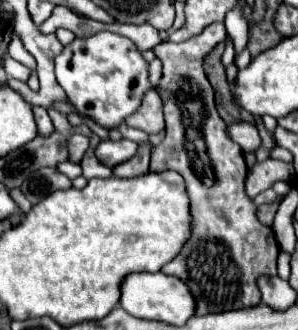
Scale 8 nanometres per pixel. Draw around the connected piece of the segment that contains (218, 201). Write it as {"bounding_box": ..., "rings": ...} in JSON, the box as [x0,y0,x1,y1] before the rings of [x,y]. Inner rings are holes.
{"bounding_box":[149,24,279,314],"rings":[[[209,24],[199,38],[181,44],[163,42],[155,46],[157,58],[163,62],[163,78],[159,96],[165,106],[165,140],[153,148],[149,172],[177,170],[185,178],[191,214],[191,236],[179,254],[161,270],[181,278],[195,302],[195,314],[213,314],[255,306],[261,292],[255,280],[263,274],[277,274],[279,244],[269,226],[263,226],[255,210],[257,206],[245,194],[247,164],[243,150],[231,140],[227,124],[219,118],[213,100],[213,88],[205,76],[203,60],[221,40],[225,40],[225,24]]]}

